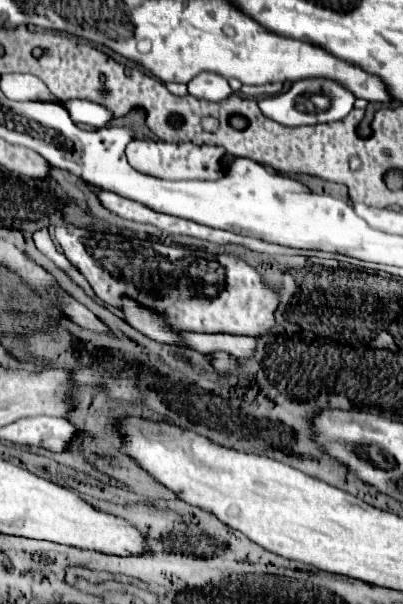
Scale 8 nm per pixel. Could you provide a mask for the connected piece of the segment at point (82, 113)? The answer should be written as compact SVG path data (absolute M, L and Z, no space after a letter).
M69 100L63 106L71 112L71 118L75 120L75 124L81 122L93 128L103 128L103 126L109 126L109 122L113 120L113 112L109 108L91 100Z

